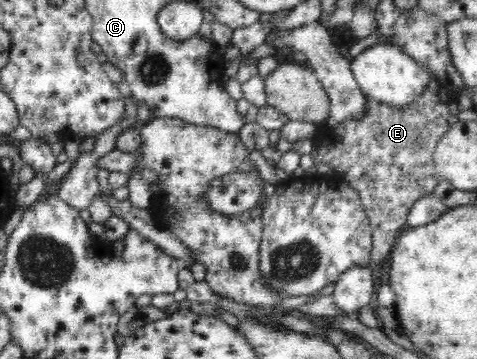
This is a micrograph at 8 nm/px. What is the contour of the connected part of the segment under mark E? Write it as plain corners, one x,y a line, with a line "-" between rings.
426,88
412,103
393,106
367,98
363,116
334,125
317,125
311,139
311,157
316,165
330,163
333,172
342,173
348,186
360,194
364,211
372,228
370,267
380,267
391,255
398,236
408,227
410,208
425,195
432,194
441,175
435,168
433,153
438,140
449,131
448,119
454,106
440,100
437,92

